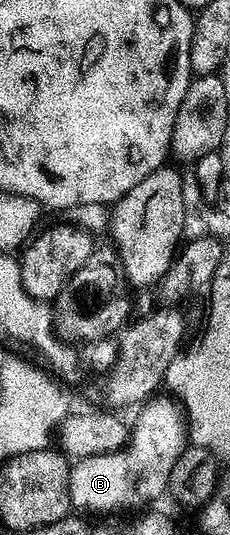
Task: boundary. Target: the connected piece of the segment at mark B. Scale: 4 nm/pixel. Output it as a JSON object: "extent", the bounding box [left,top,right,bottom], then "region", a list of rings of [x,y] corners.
{"extent":[68,395,188,514],"region":[[[169,395],[154,396],[145,401],[135,422],[129,431],[129,441],[116,452],[106,455],[92,455],[88,459],[77,461],[69,471],[68,489],[72,507],[75,511],[90,510],[94,514],[104,514],[114,510],[134,510],[147,507],[152,500],[164,496],[168,487],[168,476],[174,462],[181,456],[188,444],[187,421],[182,407]]]}

